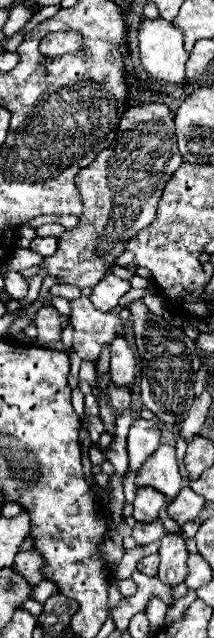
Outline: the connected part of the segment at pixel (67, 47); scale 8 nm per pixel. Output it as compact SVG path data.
M72 31L48 33L40 43L40 49L46 57L56 57L62 53L74 53L74 51L80 51L82 47L84 47L84 41L82 41L80 33L72 33Z

